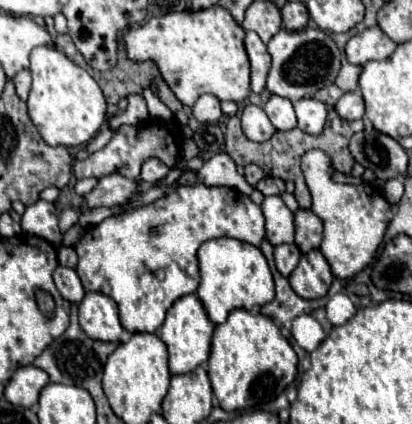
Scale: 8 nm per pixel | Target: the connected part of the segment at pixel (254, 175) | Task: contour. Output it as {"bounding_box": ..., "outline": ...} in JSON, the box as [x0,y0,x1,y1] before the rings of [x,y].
{"bounding_box":[244,164,264,186],"outline":[[[250,164],[250,166],[244,168],[244,178],[246,178],[246,182],[248,182],[250,186],[256,186],[256,182],[258,182],[260,178],[264,178],[264,172],[262,172],[256,164]]]}

